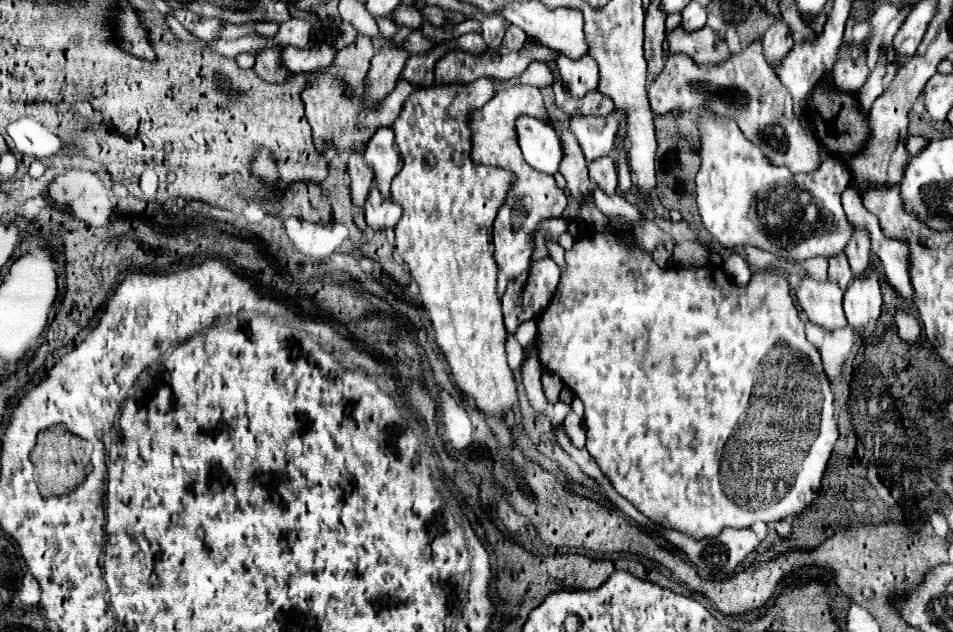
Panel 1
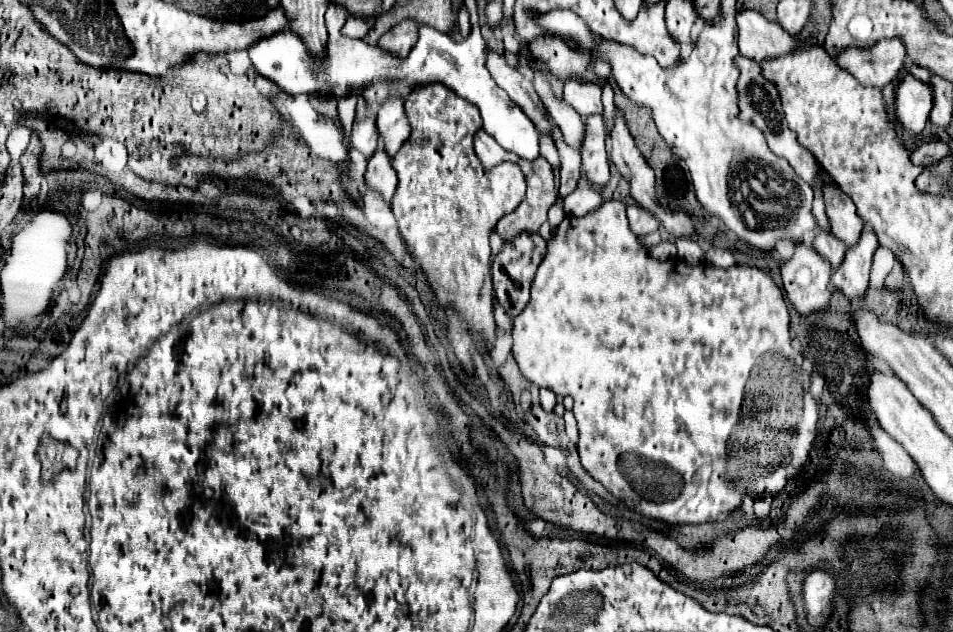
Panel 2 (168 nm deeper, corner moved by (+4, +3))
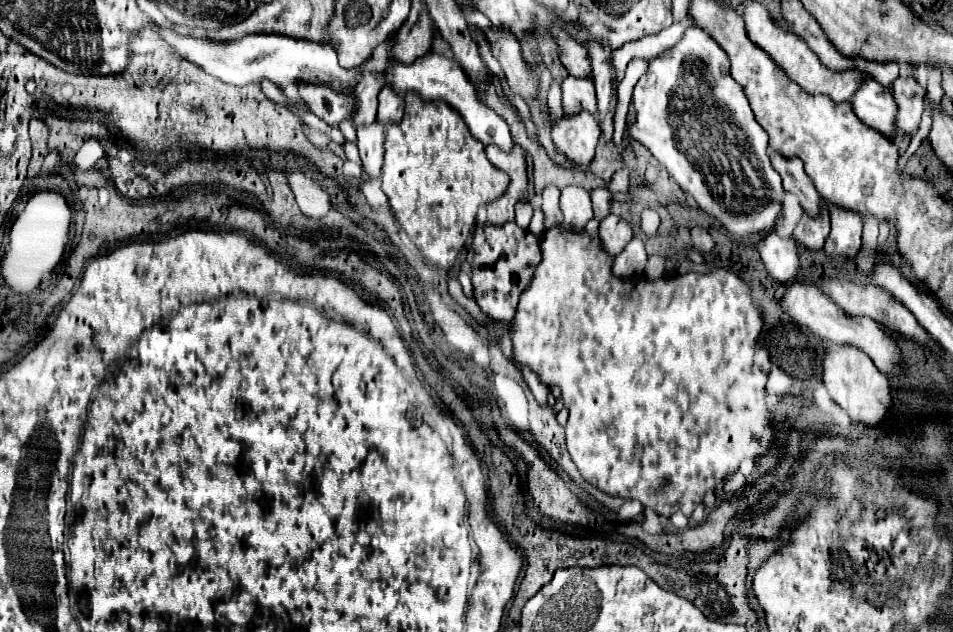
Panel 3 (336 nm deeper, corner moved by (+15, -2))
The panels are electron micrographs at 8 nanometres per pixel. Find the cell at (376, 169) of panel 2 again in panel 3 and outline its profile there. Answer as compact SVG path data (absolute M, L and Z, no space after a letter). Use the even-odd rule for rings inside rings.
M374 122L370 126L362 126L356 130L358 134L358 150L362 158L362 168L368 174L368 178L376 180L380 178L380 168L382 168L382 154L384 154L384 128L382 124Z

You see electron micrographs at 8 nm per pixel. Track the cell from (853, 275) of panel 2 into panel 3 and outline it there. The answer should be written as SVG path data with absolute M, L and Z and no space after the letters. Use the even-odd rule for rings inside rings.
M828 204L832 232L824 244L824 254L828 258L848 258L854 260L862 246L862 216L834 204Z

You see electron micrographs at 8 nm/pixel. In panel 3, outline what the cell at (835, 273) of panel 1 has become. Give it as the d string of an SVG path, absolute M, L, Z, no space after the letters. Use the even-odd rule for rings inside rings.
M822 202L822 216L818 220L814 220L806 214L802 216L798 226L794 228L794 240L798 242L800 248L812 250L812 252L818 252L824 248L824 242L826 242L828 230L830 230L830 218L824 212L826 210L824 210L824 202Z

